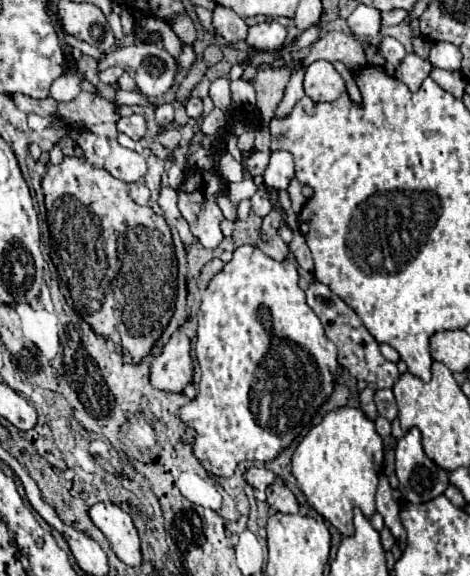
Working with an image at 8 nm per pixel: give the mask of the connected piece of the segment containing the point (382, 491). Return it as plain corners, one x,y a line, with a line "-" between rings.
384,473
380,475
380,485
378,485
378,493
376,493
376,509
384,517
384,525
392,531
392,535
398,541
404,541
406,531
404,531
404,525
400,523
400,503
392,499
392,489
390,489
388,477

